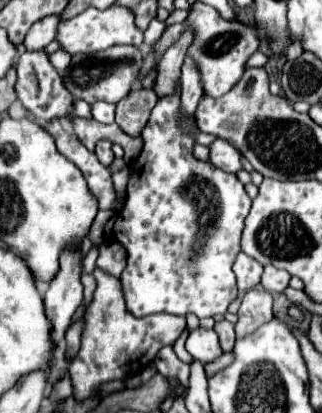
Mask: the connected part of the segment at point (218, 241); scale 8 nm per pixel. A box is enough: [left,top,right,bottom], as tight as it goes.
[112,79,250,317]

